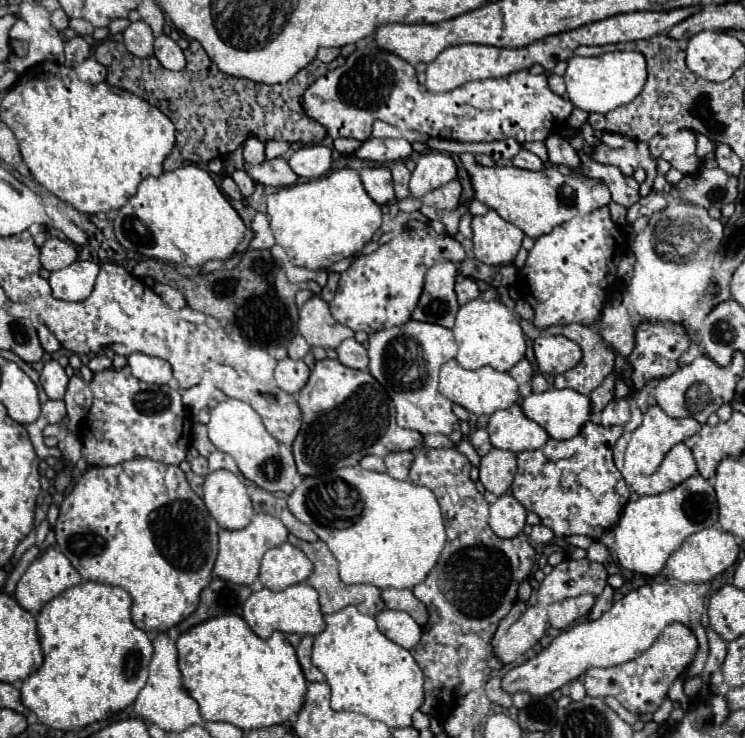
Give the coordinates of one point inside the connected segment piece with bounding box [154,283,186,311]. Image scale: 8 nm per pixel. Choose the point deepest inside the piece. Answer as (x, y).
(174, 298)

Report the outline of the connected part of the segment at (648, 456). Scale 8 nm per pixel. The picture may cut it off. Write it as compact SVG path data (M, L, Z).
M658 405L648 407L648 411L644 413L642 425L630 435L630 441L628 441L628 447L626 447L626 453L624 453L624 469L626 469L626 473L652 475L660 467L664 455L676 443L686 441L690 435L694 435L698 431L700 431L700 423L696 419L690 419L690 417L674 419L674 417L668 417Z

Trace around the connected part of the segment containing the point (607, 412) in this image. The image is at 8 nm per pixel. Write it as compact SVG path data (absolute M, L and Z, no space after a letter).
M612 399L606 409L602 411L602 425L612 427L612 425L624 425L630 419L630 403L628 399Z

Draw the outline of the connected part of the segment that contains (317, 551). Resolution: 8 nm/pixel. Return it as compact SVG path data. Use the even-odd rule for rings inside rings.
M290 535L290 537L288 537L288 543L292 543L292 545L298 547L298 549L302 549L304 555L312 561L314 571L312 571L312 575L306 579L306 583L312 585L312 587L318 591L318 595L320 595L320 607L322 607L322 613L324 613L324 615L326 615L326 613L340 611L340 609L344 609L344 607L348 607L348 605L354 605L354 607L358 607L362 613L372 615L372 617L384 609L384 603L382 603L382 599L380 599L380 589L378 589L378 587L374 587L374 585L346 585L346 583L342 583L342 579L340 579L340 575L338 575L338 561L334 559L334 555L330 553L330 549L326 547L324 541L318 539L318 541L314 541L314 543L308 543L308 541L302 541L302 539Z

